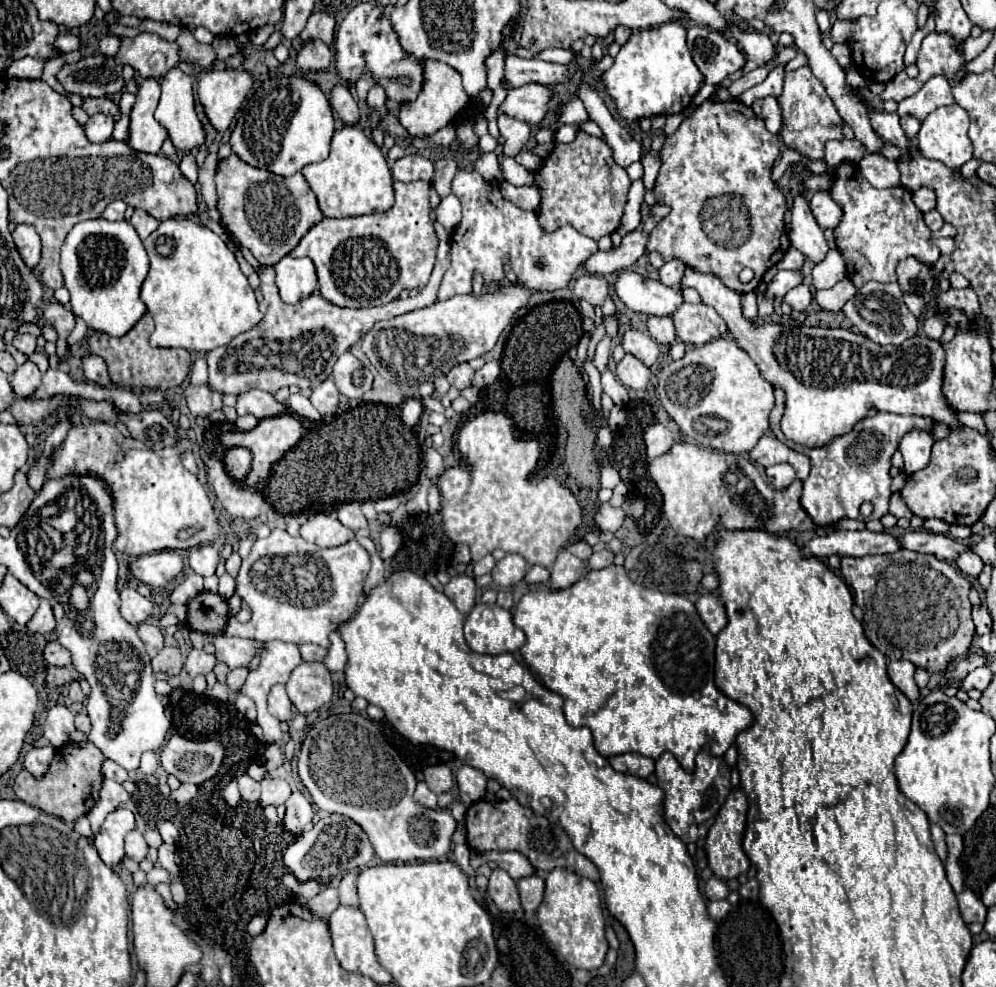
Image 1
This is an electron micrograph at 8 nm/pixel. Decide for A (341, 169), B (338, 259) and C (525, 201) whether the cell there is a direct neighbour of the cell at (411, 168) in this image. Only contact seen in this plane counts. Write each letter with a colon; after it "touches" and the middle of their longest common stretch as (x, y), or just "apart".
A: touches (391, 172)
B: touches (412, 181)
C: apart

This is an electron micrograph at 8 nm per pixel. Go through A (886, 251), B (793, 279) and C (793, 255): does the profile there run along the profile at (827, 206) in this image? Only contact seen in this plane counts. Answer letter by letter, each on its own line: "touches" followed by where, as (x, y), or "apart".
A: touches (840, 206)
B: apart
C: apart

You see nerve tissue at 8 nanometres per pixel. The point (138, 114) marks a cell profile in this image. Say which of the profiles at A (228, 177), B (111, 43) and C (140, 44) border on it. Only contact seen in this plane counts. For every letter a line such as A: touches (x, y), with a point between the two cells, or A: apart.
A: apart
B: apart
C: touches (150, 77)

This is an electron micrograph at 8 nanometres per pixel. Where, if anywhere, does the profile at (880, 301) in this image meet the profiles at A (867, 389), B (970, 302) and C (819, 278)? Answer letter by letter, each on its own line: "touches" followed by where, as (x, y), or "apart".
A: touches (881, 344)
B: apart
C: apart

